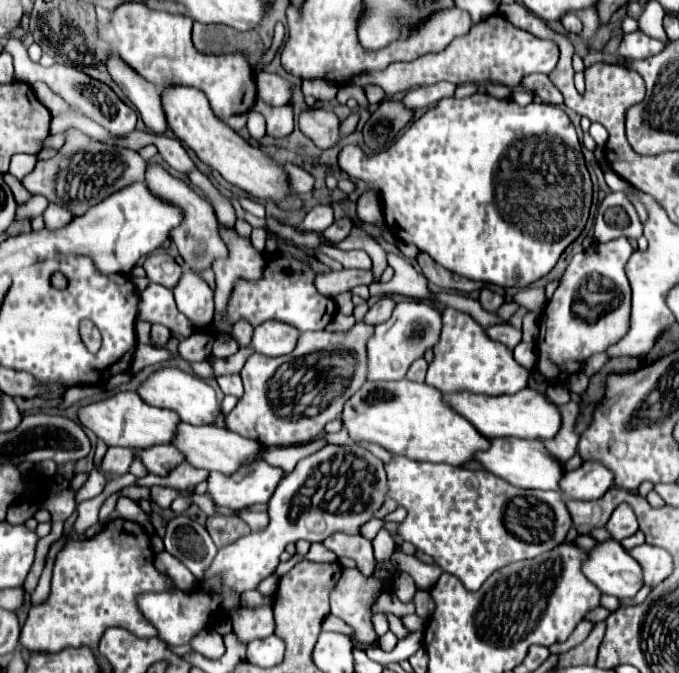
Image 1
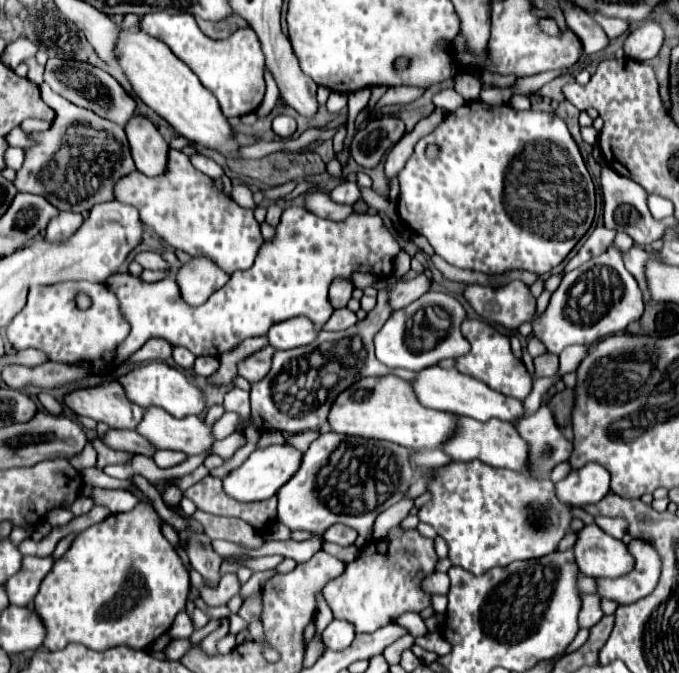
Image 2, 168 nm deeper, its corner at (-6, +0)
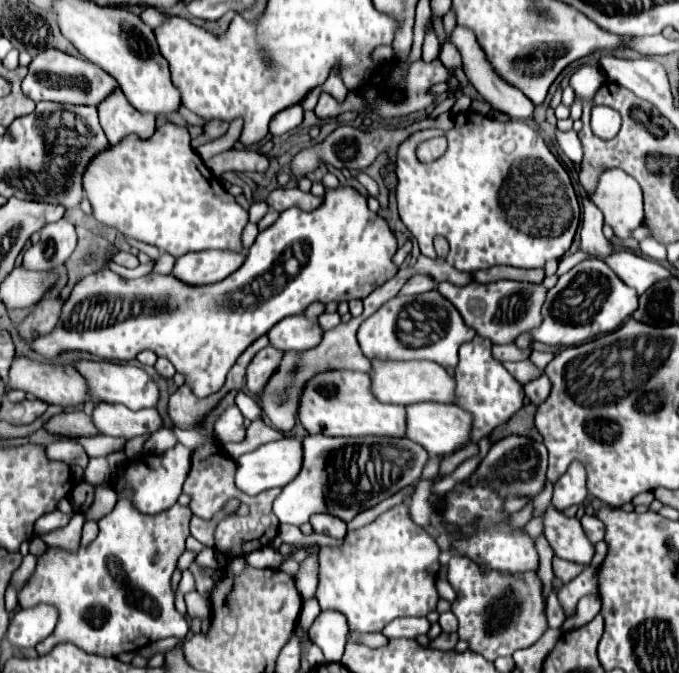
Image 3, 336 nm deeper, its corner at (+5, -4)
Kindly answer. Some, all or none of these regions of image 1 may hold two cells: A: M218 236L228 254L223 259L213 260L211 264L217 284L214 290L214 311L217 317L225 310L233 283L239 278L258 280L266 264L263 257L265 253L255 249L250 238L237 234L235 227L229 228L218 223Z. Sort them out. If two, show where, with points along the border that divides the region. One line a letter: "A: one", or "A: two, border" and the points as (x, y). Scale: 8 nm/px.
A: one

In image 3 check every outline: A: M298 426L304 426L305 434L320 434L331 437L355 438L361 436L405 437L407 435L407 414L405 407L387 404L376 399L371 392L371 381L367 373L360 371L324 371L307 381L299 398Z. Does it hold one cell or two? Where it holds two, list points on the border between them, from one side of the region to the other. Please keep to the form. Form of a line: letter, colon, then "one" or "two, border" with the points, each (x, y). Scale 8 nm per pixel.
A: one

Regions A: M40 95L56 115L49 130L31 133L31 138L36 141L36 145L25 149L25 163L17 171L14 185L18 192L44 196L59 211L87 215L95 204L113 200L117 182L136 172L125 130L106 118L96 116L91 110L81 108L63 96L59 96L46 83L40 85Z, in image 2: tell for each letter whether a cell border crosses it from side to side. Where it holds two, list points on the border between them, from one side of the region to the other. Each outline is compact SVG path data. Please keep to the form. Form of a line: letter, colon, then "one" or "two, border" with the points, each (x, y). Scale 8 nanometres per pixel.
A: one

